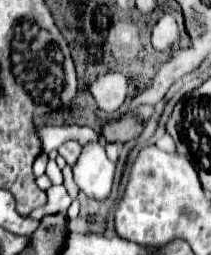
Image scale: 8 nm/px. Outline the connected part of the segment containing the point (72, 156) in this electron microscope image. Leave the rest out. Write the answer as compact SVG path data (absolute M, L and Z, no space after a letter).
M66 141L64 145L58 147L58 153L66 159L68 165L74 165L74 161L78 159L78 153L80 153L80 151L82 151L82 147L80 147L78 141Z

